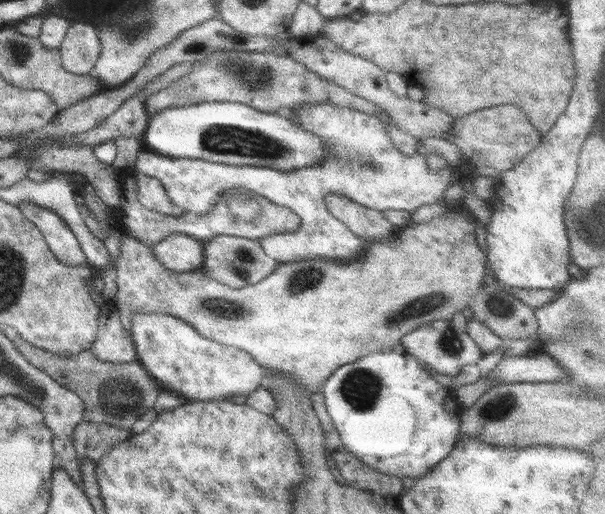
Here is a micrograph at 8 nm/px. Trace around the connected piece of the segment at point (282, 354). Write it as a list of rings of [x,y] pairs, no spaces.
[[[119,208],[111,209],[112,221],[110,226],[120,232],[120,255],[117,263],[117,286],[114,308],[119,311],[120,321],[124,332],[132,337],[132,322],[130,314],[132,312],[156,312],[157,314],[166,314],[167,316],[174,316],[184,320],[190,324],[199,334],[209,340],[220,342],[227,346],[239,348],[251,354],[252,359],[262,366],[264,369],[276,370],[286,374],[288,378],[300,382],[302,386],[311,388],[311,386],[324,386],[324,382],[340,367],[363,355],[376,353],[381,350],[391,351],[400,347],[402,338],[409,334],[412,330],[419,328],[423,324],[430,323],[434,320],[451,320],[452,316],[457,310],[469,309],[473,314],[473,318],[481,321],[487,328],[490,328],[497,336],[505,342],[519,339],[534,339],[538,336],[539,323],[536,320],[534,309],[527,306],[522,300],[515,298],[509,294],[507,289],[502,288],[499,284],[483,284],[483,280],[487,276],[487,257],[481,251],[481,247],[477,244],[475,239],[475,226],[477,219],[474,216],[466,216],[463,214],[448,214],[445,216],[438,216],[432,218],[429,222],[424,224],[411,222],[409,226],[398,223],[396,234],[389,242],[374,242],[366,243],[365,253],[360,255],[360,258],[352,262],[333,262],[319,259],[305,259],[295,262],[278,263],[275,271],[270,276],[267,276],[263,281],[259,281],[254,285],[247,285],[243,288],[231,288],[215,279],[209,277],[203,270],[193,272],[174,272],[167,270],[164,264],[153,255],[153,249],[148,244],[140,242],[134,236],[130,235],[128,228],[122,223],[121,211]]]

